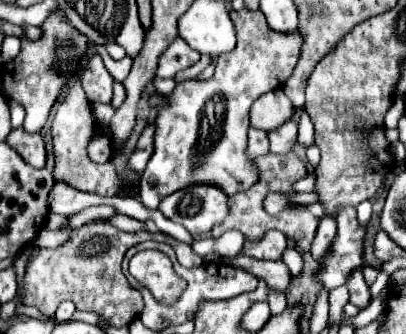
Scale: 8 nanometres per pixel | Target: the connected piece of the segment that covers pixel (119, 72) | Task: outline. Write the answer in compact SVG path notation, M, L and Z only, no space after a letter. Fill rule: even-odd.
M97 46L97 52L99 52L99 56L103 58L103 62L105 62L109 74L113 76L113 80L123 82L123 80L127 78L127 72L129 72L131 66L133 66L133 60L131 60L129 56L125 56L123 60L113 60L113 58L107 54L107 50L105 50L103 46Z

